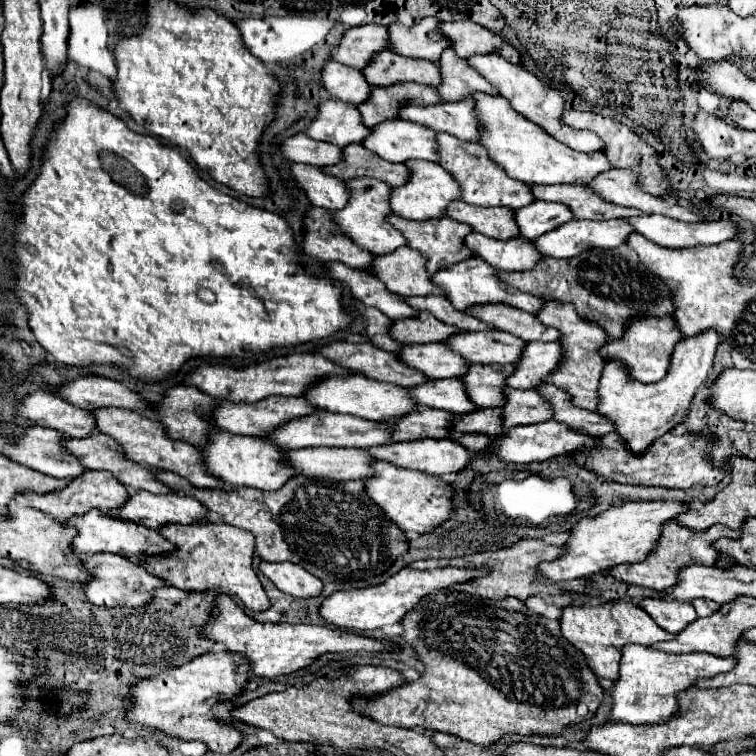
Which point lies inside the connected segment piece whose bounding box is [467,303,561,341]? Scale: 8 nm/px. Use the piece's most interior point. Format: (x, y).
(527, 327)

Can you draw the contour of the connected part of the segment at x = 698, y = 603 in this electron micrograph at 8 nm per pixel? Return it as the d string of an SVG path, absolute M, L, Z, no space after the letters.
M695 599L693 607L695 607L695 611L697 611L699 617L707 617L709 613L713 613L719 607L719 603L713 603L711 599Z

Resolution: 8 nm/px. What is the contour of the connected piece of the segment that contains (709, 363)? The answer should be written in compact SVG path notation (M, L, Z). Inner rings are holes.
M705 331L697 337L683 339L675 347L667 375L657 383L633 381L633 377L625 371L625 365L621 361L609 361L603 369L601 383L599 383L601 399L599 399L597 413L615 421L617 433L625 439L631 451L635 453L647 451L655 439L659 439L675 425L679 425L683 417L689 413L691 399L695 397L697 389L707 381L707 373L713 367L717 343L719 343L717 331Z

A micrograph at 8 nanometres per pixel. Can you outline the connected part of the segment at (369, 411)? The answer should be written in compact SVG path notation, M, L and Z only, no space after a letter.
M351 375L351 377L327 377L319 383L315 383L305 397L319 409L331 411L331 413L347 413L371 421L381 421L381 419L397 419L401 415L409 415L417 411L417 401L405 387L397 387L393 383L383 383L375 381L369 377L361 375Z

